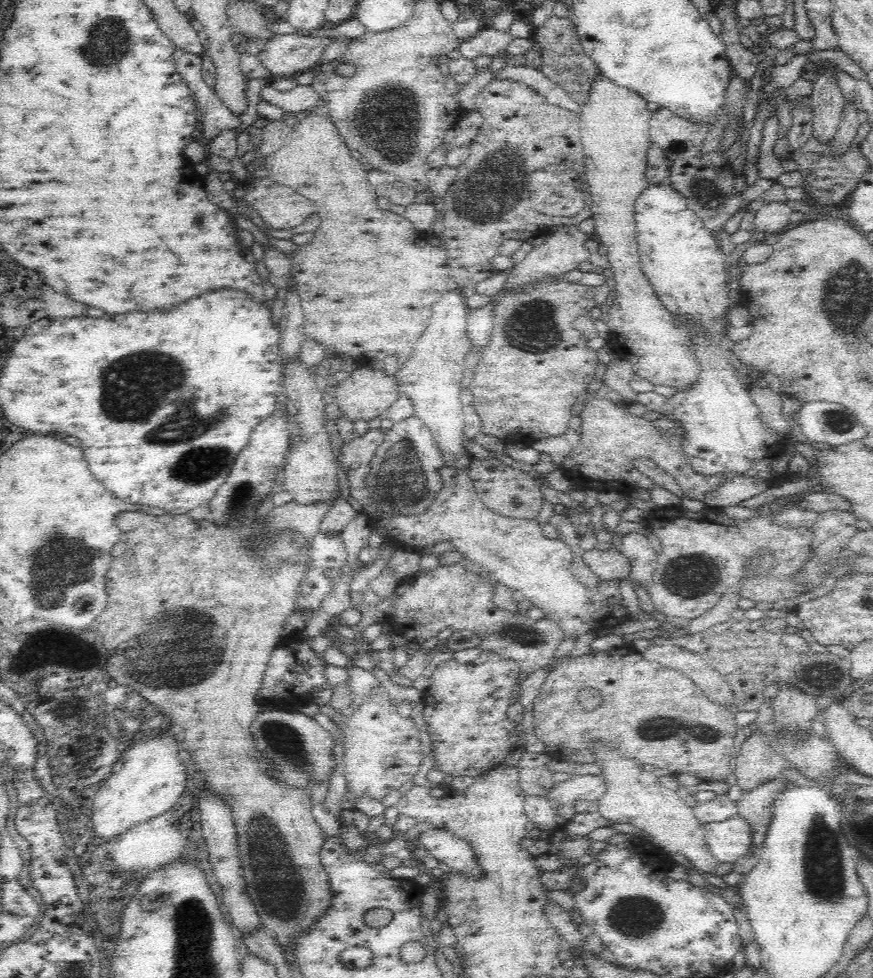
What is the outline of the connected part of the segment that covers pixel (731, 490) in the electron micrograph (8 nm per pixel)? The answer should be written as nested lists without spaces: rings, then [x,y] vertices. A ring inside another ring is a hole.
[[[738,474],[738,476],[733,476],[727,480],[712,494],[707,494],[705,503],[709,508],[722,509],[729,505],[740,504],[743,500],[768,489],[769,484],[764,478]]]

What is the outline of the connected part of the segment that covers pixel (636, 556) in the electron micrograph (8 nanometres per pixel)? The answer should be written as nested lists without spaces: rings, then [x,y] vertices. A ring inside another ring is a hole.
[[[638,532],[625,534],[621,538],[619,551],[631,562],[631,571],[627,576],[630,582],[636,586],[640,583],[646,588],[657,565],[657,553],[648,537]]]

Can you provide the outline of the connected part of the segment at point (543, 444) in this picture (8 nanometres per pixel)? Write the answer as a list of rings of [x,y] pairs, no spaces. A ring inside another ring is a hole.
[[[574,416],[570,419],[568,430],[562,436],[531,440],[527,445],[538,450],[538,452],[550,454],[553,463],[558,466],[578,446],[580,437],[580,416]]]

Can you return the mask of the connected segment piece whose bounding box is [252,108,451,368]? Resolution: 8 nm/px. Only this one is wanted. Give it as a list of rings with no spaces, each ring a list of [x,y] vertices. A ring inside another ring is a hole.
[[[316,108],[308,111],[302,118],[297,119],[295,124],[291,127],[288,137],[283,142],[283,145],[270,156],[267,156],[262,163],[262,167],[258,168],[252,175],[254,179],[268,179],[278,184],[287,186],[294,190],[294,192],[304,195],[306,199],[314,203],[316,209],[316,216],[319,218],[318,228],[313,232],[314,238],[310,244],[296,249],[291,254],[291,264],[293,272],[298,274],[294,281],[297,287],[297,292],[301,296],[301,305],[305,312],[303,322],[303,334],[306,339],[312,339],[324,347],[324,350],[334,350],[328,355],[344,355],[356,359],[360,364],[367,364],[368,362],[386,362],[389,356],[395,356],[398,368],[403,367],[407,360],[412,356],[415,349],[415,344],[423,335],[423,332],[430,326],[430,319],[432,316],[433,306],[441,299],[441,296],[448,292],[448,281],[451,276],[451,268],[447,258],[446,248],[440,246],[418,246],[414,242],[406,242],[402,238],[404,230],[412,230],[412,224],[402,214],[397,214],[390,209],[382,209],[376,204],[374,188],[368,181],[368,170],[366,170],[363,163],[352,157],[351,150],[348,149],[345,140],[340,137],[340,132],[328,114],[318,114]]]

